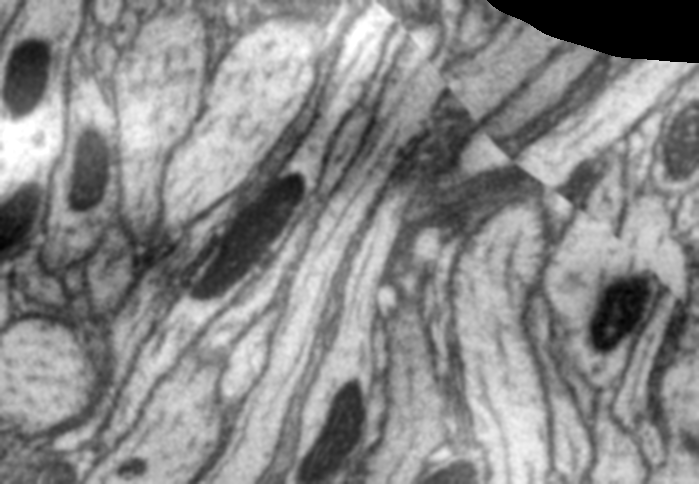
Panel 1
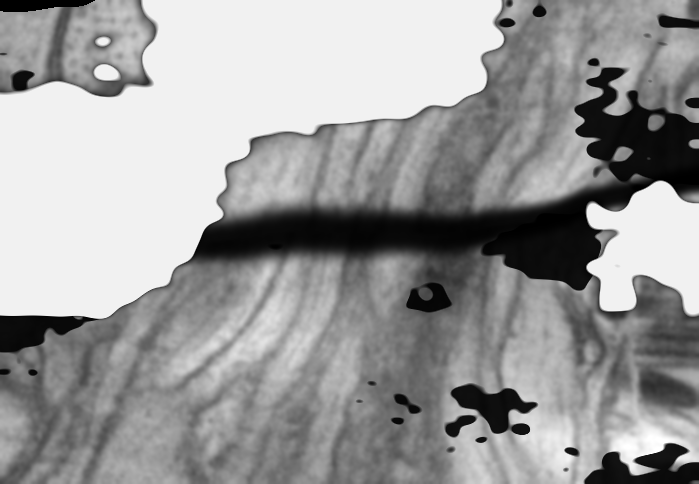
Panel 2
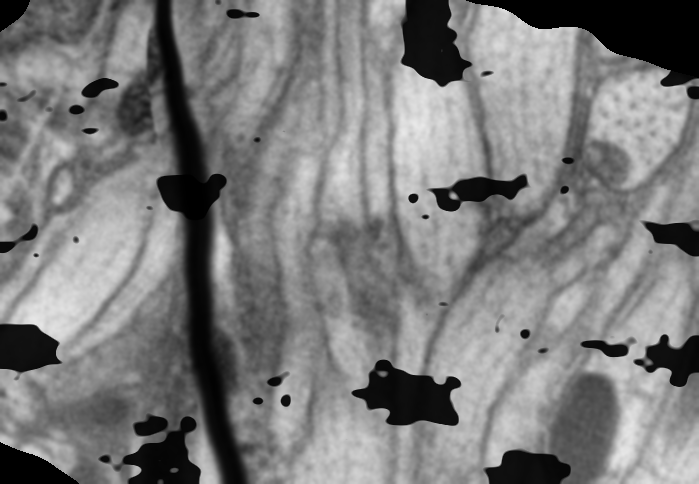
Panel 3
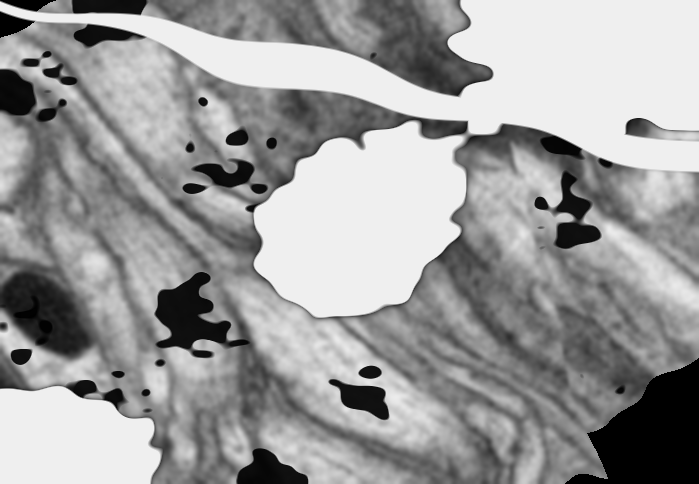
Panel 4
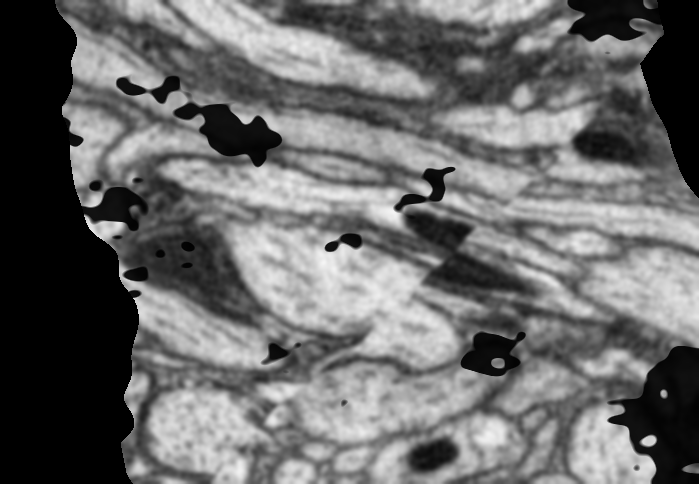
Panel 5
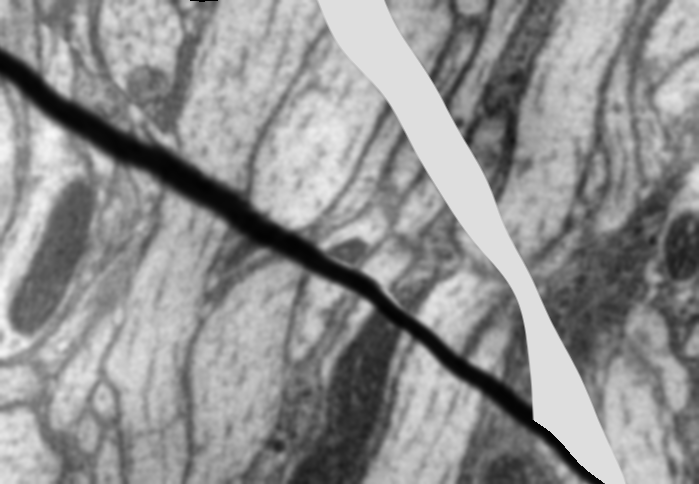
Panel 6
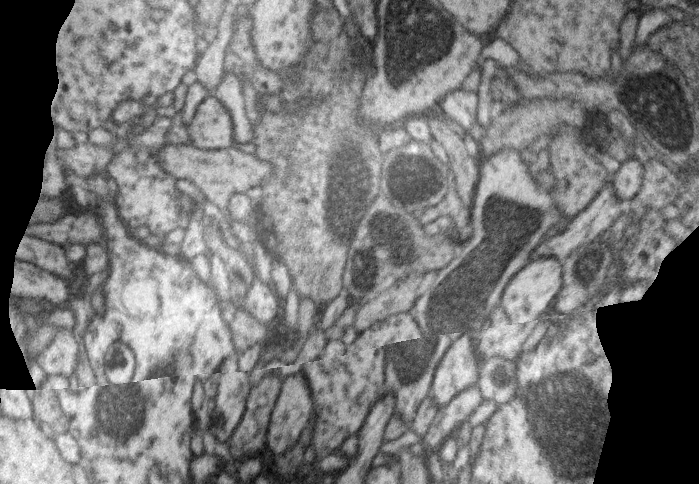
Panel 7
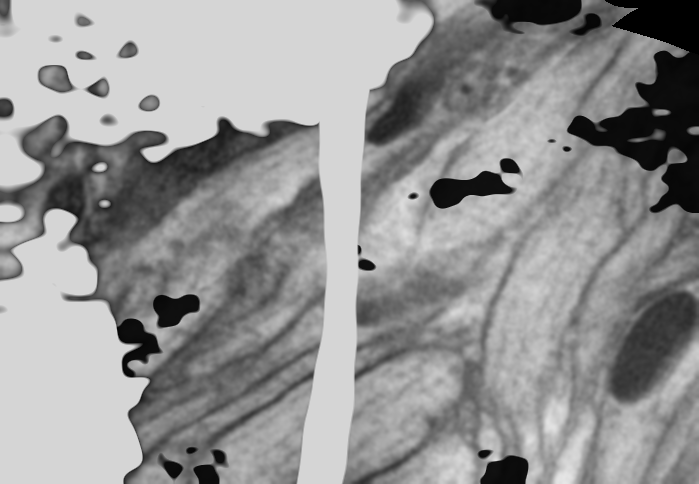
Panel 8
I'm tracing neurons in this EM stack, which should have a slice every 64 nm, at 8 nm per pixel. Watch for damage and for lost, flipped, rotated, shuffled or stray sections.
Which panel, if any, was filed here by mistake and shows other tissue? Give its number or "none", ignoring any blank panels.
7

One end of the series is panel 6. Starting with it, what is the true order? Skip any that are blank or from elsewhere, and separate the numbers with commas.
6, 8, 3, 4, 2, 5, 1

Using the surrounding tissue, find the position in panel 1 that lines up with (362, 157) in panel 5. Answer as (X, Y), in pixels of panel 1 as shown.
(360, 158)

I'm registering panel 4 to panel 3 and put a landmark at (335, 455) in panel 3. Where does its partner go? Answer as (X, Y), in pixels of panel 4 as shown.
(168, 124)

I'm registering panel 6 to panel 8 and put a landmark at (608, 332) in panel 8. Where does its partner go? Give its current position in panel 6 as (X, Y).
(100, 252)

